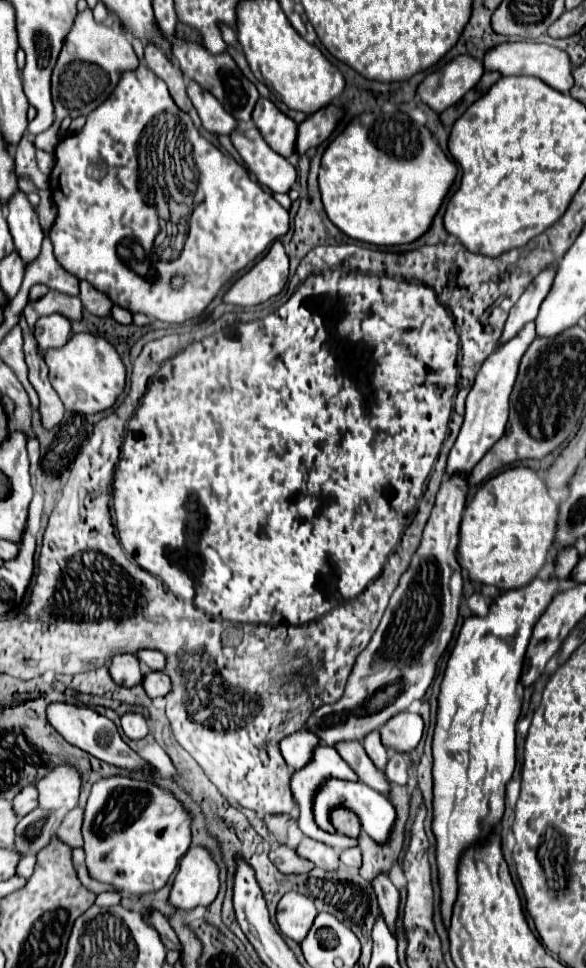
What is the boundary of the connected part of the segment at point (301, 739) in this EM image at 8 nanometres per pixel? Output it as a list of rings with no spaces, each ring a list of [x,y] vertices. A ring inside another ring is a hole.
[[[298,730],[280,740],[280,754],[290,768],[298,770],[302,768],[302,764],[306,764],[306,760],[310,760],[310,752],[314,752],[316,746],[318,746],[318,740],[314,740],[310,732]]]

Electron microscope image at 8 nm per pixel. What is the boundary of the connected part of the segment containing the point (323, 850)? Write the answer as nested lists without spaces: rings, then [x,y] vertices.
[[[302,838],[302,842],[296,846],[296,854],[326,870],[334,870],[340,864],[338,852],[334,848],[322,844],[322,842],[310,840],[310,838]]]

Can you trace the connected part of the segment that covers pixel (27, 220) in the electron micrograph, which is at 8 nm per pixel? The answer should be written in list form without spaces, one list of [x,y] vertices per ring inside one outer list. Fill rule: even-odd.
[[[18,194],[14,196],[14,200],[10,200],[6,220],[10,226],[10,234],[14,238],[16,252],[22,258],[22,262],[24,264],[34,262],[40,254],[44,234],[42,234],[42,228],[38,224],[32,204],[28,202],[24,194]]]

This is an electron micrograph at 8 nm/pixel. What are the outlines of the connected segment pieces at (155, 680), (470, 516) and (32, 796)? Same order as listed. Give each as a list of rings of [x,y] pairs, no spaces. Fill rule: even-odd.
[[[148,672],[142,678],[142,686],[150,698],[166,696],[166,692],[170,690],[170,680],[164,672]]]
[[[524,466],[488,478],[464,508],[458,540],[458,564],[470,582],[518,590],[542,570],[554,546],[558,504],[550,498],[542,478]]]
[[[26,786],[24,790],[20,790],[16,794],[16,798],[12,800],[14,802],[14,810],[20,814],[20,818],[24,818],[28,812],[32,812],[36,806],[38,806],[38,790],[36,786]]]

